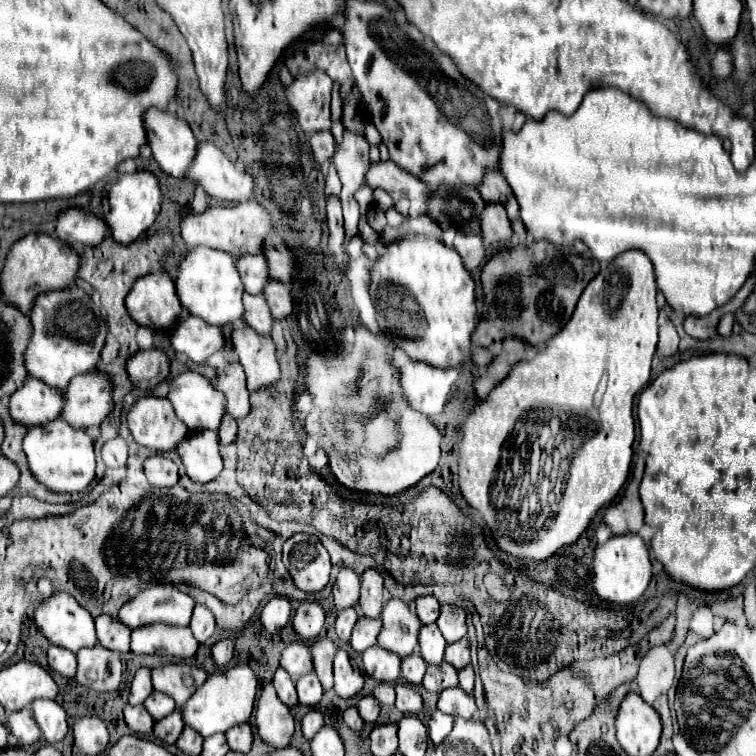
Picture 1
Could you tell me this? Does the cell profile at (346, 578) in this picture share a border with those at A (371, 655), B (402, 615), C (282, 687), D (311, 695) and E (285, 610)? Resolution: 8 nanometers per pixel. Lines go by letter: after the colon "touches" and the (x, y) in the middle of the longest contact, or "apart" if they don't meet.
A: apart
B: apart
C: apart
D: apart
E: apart

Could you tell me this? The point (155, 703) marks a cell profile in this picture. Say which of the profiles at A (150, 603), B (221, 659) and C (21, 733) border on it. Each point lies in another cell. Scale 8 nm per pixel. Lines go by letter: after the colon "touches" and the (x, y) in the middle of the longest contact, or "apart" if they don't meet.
A: apart
B: apart
C: apart

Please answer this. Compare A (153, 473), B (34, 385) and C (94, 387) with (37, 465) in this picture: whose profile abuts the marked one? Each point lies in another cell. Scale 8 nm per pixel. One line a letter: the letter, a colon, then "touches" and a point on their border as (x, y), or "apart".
A: apart
B: touches (45, 423)
C: touches (72, 424)

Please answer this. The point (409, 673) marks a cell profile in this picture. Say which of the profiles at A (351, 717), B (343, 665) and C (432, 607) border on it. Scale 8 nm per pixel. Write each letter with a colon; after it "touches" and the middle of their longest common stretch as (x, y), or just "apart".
A: apart
B: apart
C: apart

